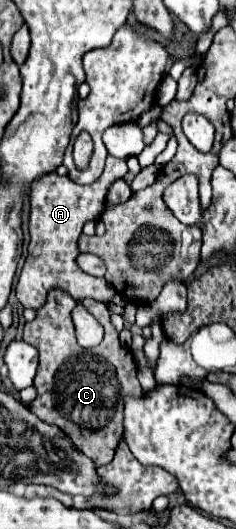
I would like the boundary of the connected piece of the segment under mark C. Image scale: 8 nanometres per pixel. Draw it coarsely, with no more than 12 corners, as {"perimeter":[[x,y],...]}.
{"perimeter":[[51,289],[23,341],[39,349],[29,409],[99,467],[121,443],[133,355],[107,307],[79,347],[75,301]]}

